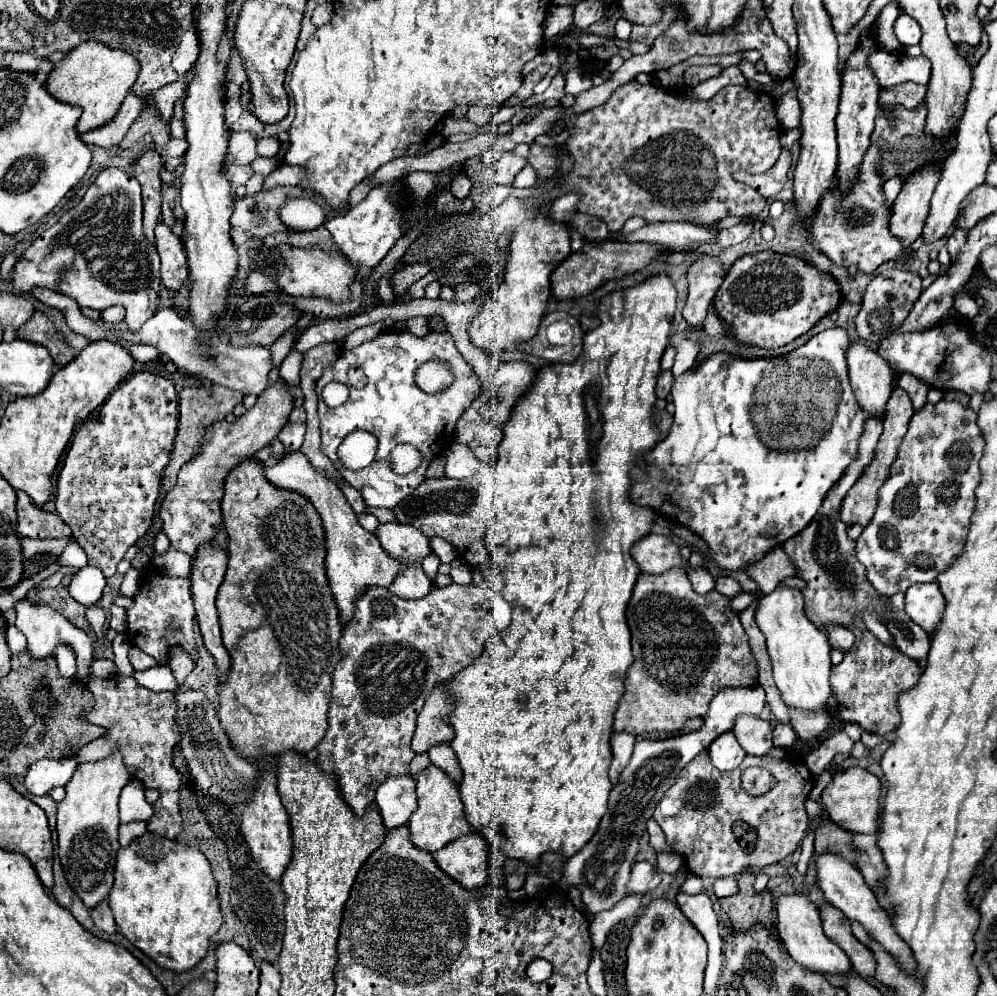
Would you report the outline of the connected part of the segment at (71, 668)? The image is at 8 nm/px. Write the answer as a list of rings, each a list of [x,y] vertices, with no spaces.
[[[59,647],[59,651],[55,651],[55,657],[57,657],[61,677],[73,677],[77,669],[75,669],[75,655],[71,655],[71,649]]]

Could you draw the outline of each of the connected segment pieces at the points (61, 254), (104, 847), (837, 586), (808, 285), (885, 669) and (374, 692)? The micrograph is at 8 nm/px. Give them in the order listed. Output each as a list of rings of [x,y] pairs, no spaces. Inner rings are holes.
[[[105,167],[95,177],[93,185],[89,185],[81,203],[63,213],[61,219],[51,229],[41,233],[15,263],[13,271],[15,289],[27,293],[33,287],[47,287],[53,291],[61,291],[63,295],[73,297],[81,307],[89,307],[95,311],[105,311],[111,305],[123,305],[127,311],[125,315],[127,327],[133,333],[139,331],[141,325],[157,311],[161,286],[160,257],[155,245],[143,237],[141,219],[143,219],[143,203],[141,203],[139,181],[117,167]],[[59,271],[67,271],[67,275],[63,275],[61,281],[57,279]]]
[[[111,755],[99,763],[79,763],[77,773],[65,785],[67,797],[57,805],[57,833],[59,833],[59,857],[67,877],[69,887],[81,897],[87,909],[97,907],[111,891],[113,873],[115,873],[115,857],[119,851],[117,829],[119,829],[119,795],[127,785],[129,773],[123,767],[121,755]]]
[[[867,417],[865,431],[863,431],[863,437],[861,437],[861,443],[859,443],[857,463],[851,463],[851,467],[847,467],[843,479],[839,479],[839,483],[835,483],[835,487],[827,493],[827,497],[825,497],[823,505],[819,507],[815,519],[801,533],[797,533],[793,539],[787,539],[781,545],[783,551],[789,555],[791,563],[795,565],[797,577],[801,577],[807,583],[805,589],[801,589],[801,595],[805,599],[805,613],[811,619],[811,623],[821,631],[825,631],[829,625],[853,627],[855,625],[853,617],[861,609],[871,609],[883,625],[889,623],[889,619],[887,619],[889,617],[887,615],[889,599],[883,597],[869,583],[869,579],[865,575],[865,567],[855,557],[855,541],[847,537],[847,533],[845,533],[847,525],[837,515],[845,493],[863,475],[865,467],[875,459],[875,449],[877,449],[877,441],[881,437],[881,431],[883,431],[883,419]]]
[[[761,251],[749,253],[729,267],[713,307],[729,325],[729,335],[737,343],[777,349],[807,333],[819,319],[835,311],[841,301],[841,287],[829,273],[795,255]]]
[[[865,633],[851,651],[845,653],[843,661],[831,671],[831,689],[833,697],[829,701],[829,715],[839,717],[849,723],[859,723],[865,731],[875,735],[885,735],[895,731],[901,723],[901,713],[897,699],[901,693],[917,685],[923,669],[919,661],[903,655],[897,649],[883,645],[875,635]]]
[[[447,585],[447,587],[433,587],[431,593],[423,599],[417,599],[417,601],[407,601],[407,599],[399,599],[395,595],[389,593],[389,589],[385,587],[367,587],[367,591],[363,591],[361,595],[355,597],[355,615],[351,617],[349,625],[345,627],[343,631],[343,637],[339,641],[339,649],[341,649],[341,661],[339,665],[335,667],[335,673],[333,673],[333,699],[331,699],[331,709],[329,709],[329,729],[323,737],[323,741],[319,743],[319,755],[317,755],[317,761],[319,761],[319,767],[323,771],[331,771],[337,775],[339,779],[339,787],[341,787],[341,793],[345,797],[345,801],[349,803],[349,807],[357,813],[357,815],[363,815],[365,807],[369,807],[375,799],[375,791],[379,787],[379,783],[383,783],[387,777],[391,775],[409,775],[409,763],[411,759],[415,757],[415,751],[411,749],[411,739],[413,739],[413,733],[415,733],[415,719],[417,719],[417,711],[423,707],[429,691],[435,687],[435,683],[439,681],[447,681],[451,679],[455,673],[459,673],[463,667],[467,667],[469,663],[473,663],[473,659],[477,659],[481,655],[481,649],[483,649],[483,643],[495,635],[497,631],[505,629],[509,623],[511,623],[512,607],[505,601],[500,592],[495,592],[493,589],[489,589],[487,585],[479,587],[479,585]]]

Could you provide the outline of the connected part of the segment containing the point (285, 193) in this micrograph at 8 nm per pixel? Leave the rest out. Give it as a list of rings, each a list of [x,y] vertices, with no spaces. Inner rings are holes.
[[[273,187],[259,191],[255,195],[245,195],[235,203],[235,211],[231,215],[233,227],[241,227],[243,231],[249,231],[253,237],[267,237],[271,233],[279,231],[289,231],[289,227],[281,221],[279,211],[285,203],[293,199],[311,199],[319,203],[325,211],[331,209],[329,201],[319,195],[313,189],[303,189],[303,187]]]

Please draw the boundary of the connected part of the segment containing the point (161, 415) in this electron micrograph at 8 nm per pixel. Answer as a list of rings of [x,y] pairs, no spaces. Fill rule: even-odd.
[[[135,373],[109,395],[109,399],[89,415],[75,431],[73,443],[65,455],[61,477],[57,477],[55,511],[71,527],[73,537],[83,547],[89,565],[99,567],[105,577],[115,575],[117,563],[125,551],[147,533],[153,521],[153,509],[161,487],[161,475],[169,463],[173,439],[177,433],[177,391],[161,375]]]

